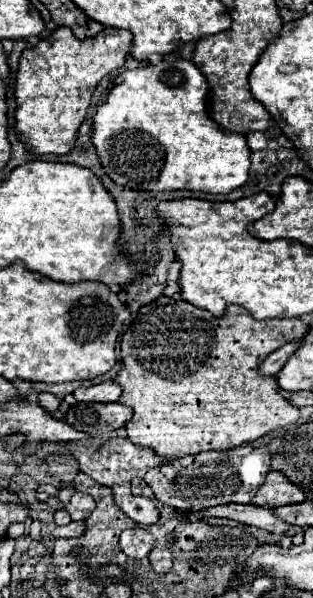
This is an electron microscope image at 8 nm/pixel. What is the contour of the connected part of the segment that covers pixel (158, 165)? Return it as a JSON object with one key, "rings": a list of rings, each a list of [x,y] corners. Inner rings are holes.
{"rings":[[[186,59],[162,61],[160,65],[146,65],[140,69],[124,71],[118,85],[110,89],[106,99],[98,103],[94,115],[92,141],[96,145],[100,163],[110,179],[122,187],[144,191],[172,191],[190,189],[206,193],[230,193],[248,181],[250,173],[250,147],[246,137],[234,133],[228,137],[208,113],[210,87],[202,71]]]}

